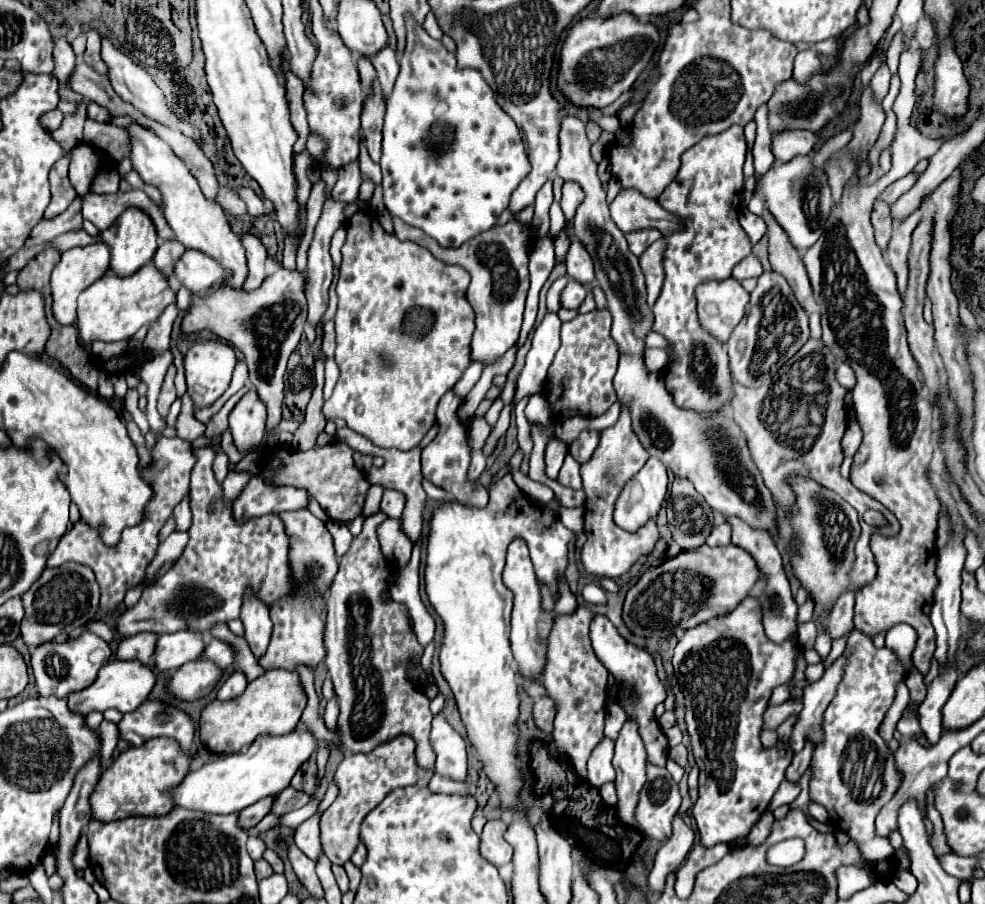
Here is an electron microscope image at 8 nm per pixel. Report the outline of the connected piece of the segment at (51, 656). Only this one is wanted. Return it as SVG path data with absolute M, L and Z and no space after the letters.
M83 632L79 638L63 644L41 644L31 652L31 668L35 674L35 684L39 696L59 696L67 698L71 692L81 692L95 682L95 676L103 664L111 660L111 648L93 632Z

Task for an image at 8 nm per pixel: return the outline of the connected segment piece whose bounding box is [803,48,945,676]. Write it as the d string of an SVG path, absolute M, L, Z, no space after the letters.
M921 48L901 52L901 90L893 104L893 112L897 114L897 132L891 150L895 150L895 158L889 174L873 186L863 182L857 188L845 188L841 204L835 204L827 220L825 236L807 250L803 262L809 272L815 302L821 306L823 342L837 358L845 358L857 374L853 408L863 430L863 444L853 458L851 482L889 508L901 524L895 536L873 538L875 544L871 544L871 550L877 562L877 576L857 594L853 622L855 628L869 638L891 630L895 624L911 624L919 634L913 662L925 676L935 652L935 630L929 614L931 600L939 584L935 576L937 548L933 536L941 508L939 496L935 496L935 488L929 484L929 466L935 452L933 410L923 394L919 366L915 364L907 344L901 314L903 304L897 292L895 274L885 264L869 222L875 198L891 182L909 174L919 160L933 156L945 142L927 138L909 126L915 106L915 76L923 64L923 54L925 50Z

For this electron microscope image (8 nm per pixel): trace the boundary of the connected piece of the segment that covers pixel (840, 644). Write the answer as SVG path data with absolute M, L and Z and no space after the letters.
M847 632L847 634L843 634L841 638L835 638L833 648L831 648L831 654L829 654L829 656L827 656L827 660L825 660L825 666L829 666L833 660L837 660L837 658L843 654L845 644L847 644L847 636L849 636L849 632Z

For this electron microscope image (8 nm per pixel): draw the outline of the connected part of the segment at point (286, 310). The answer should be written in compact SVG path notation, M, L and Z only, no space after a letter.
M281 266L275 274L267 276L263 286L255 292L235 292L233 288L223 288L209 296L195 294L191 310L183 320L183 332L201 332L207 328L215 336L243 352L249 366L249 380L267 408L267 444L271 448L279 444L275 428L281 422L285 366L291 352L297 348L303 326L307 322L305 274L307 272L299 272L297 268L289 270Z

